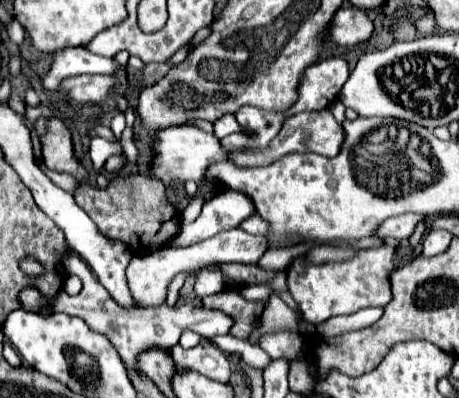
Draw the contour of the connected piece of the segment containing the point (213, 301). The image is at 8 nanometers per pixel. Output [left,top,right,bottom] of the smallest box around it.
[201,288,265,340]

